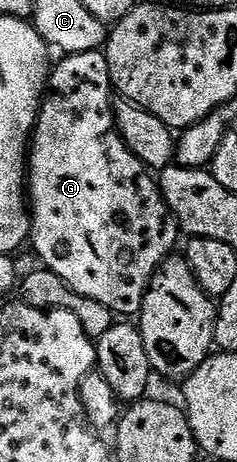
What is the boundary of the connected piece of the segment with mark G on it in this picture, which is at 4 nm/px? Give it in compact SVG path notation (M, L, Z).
M93 49L83 53L68 53L61 58L62 62L55 64L50 71L50 79L42 99L42 107L38 111L38 122L34 125L32 134L32 148L28 153L28 212L30 214L29 244L32 252L45 268L50 269L72 291L84 295L88 299L96 299L96 303L104 303L115 315L122 319L130 319L133 315L141 314L142 304L146 298L146 288L154 277L155 271L166 262L166 258L175 252L174 244L180 238L178 220L172 215L168 203L164 199L159 182L155 174L147 169L145 163L124 143L122 134L118 132L118 120L114 118L114 103L116 90L110 83L110 72L106 62L105 52Z

